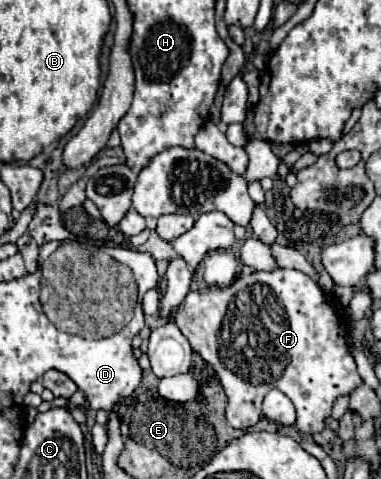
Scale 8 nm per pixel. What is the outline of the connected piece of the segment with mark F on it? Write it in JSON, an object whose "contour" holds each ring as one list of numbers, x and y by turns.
{"contour":[[278,267,274,271,256,271,252,275,238,275,228,287,190,291,176,309,174,323,182,329,192,349,216,371,228,397,226,421,234,429,244,431,256,425,262,415,262,399,270,389,280,389,296,407,296,429,306,435,320,433,326,427,324,421,330,417,334,401,340,395,350,395,364,383,348,347,348,327,346,323,342,327,336,305,312,277,296,269]]}

